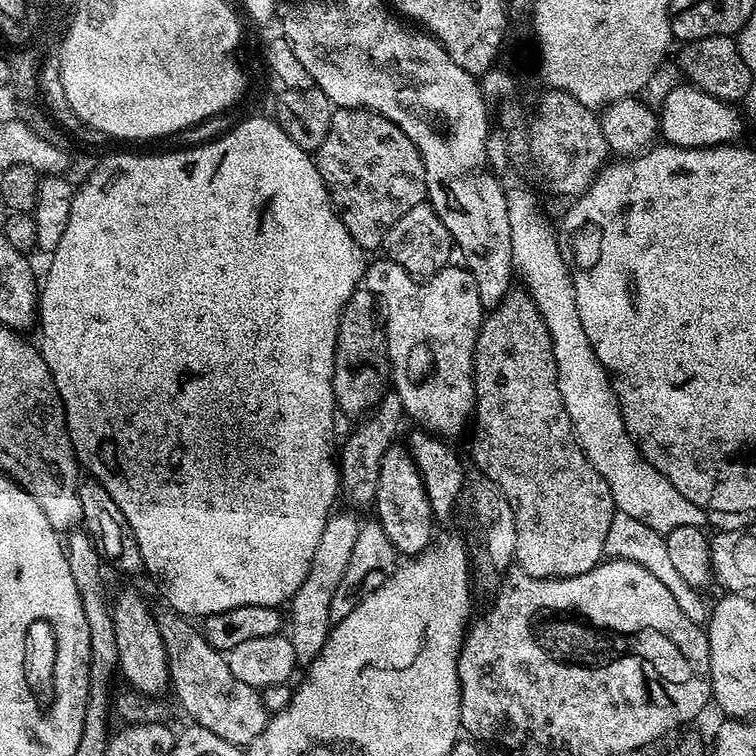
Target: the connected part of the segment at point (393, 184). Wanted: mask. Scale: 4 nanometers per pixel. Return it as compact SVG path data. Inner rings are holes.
M336 108L330 118L330 134L326 134L326 142L322 142L314 159L332 209L336 211L336 219L342 222L347 236L358 242L361 250L379 249L384 233L414 206L425 203L428 194L426 166L418 146L414 146L412 139L380 112L372 112L368 108Z

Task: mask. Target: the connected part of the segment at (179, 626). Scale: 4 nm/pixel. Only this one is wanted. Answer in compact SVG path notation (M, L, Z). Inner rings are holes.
M157 611L155 617L168 655L171 691L176 691L181 706L192 715L191 719L210 730L211 735L237 746L251 744L254 728L249 722L252 718L251 706L260 700L257 689L246 682L238 682L238 678L230 674L227 655L212 648L203 631L192 625L195 623L191 619L181 616L179 612L163 611Z

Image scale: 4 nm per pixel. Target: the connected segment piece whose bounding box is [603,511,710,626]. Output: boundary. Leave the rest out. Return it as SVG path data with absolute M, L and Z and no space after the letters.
M617 511L614 514L614 518L610 520L609 533L606 534L603 550L607 557L632 560L653 573L670 590L670 594L674 596L675 602L677 602L683 613L691 621L701 626L707 623L710 615L709 605L707 602L705 604L702 598L703 593L699 589L690 586L682 578L682 575L677 569L675 569L673 563L671 563L663 533L656 532L652 527L648 527L645 523L639 522L638 519L631 517L630 514L622 514Z

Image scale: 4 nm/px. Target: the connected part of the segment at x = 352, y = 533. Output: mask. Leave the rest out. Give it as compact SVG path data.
M333 513L329 517L326 528L319 539L318 547L314 550L313 561L307 570L306 579L302 586L298 588L292 599L289 600L286 612L287 637L294 646L297 665L307 666L321 652L322 646L328 637L331 628L330 604L334 592L346 572L346 566L350 559L350 554L356 536L359 532L359 519L355 519L350 514Z

